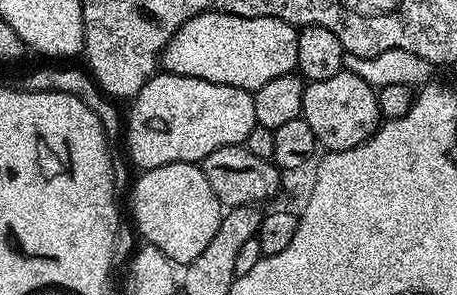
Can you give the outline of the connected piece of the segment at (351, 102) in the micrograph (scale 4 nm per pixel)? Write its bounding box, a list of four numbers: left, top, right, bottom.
[302,71,380,151]

